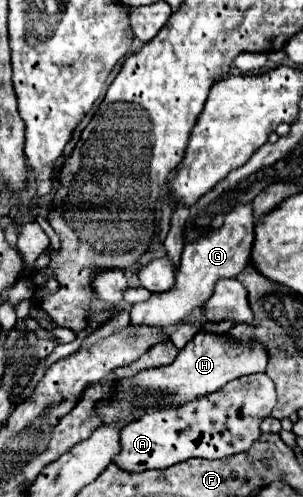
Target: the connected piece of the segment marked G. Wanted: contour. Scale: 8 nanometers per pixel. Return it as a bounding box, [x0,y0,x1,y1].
[131,204,253,330]

